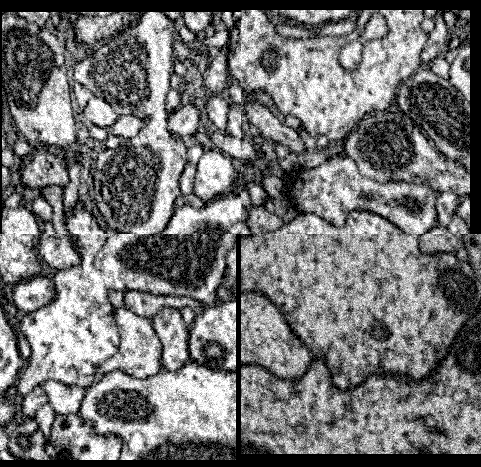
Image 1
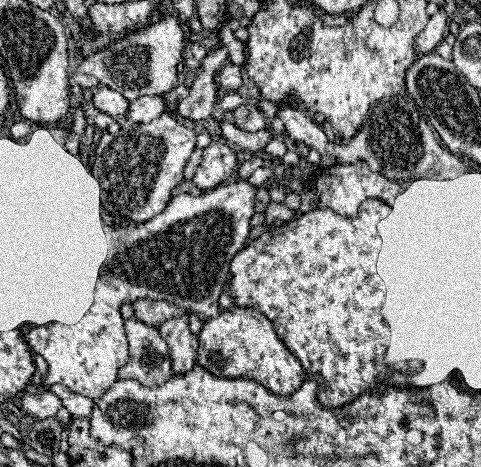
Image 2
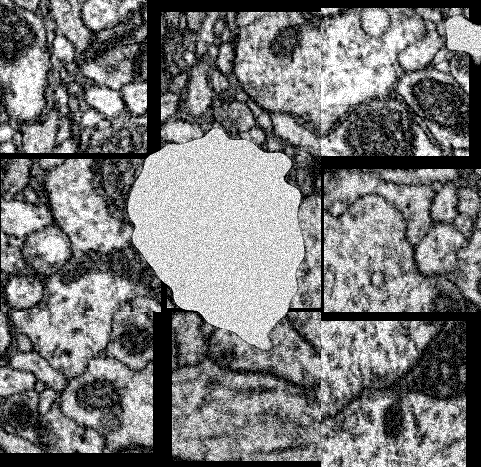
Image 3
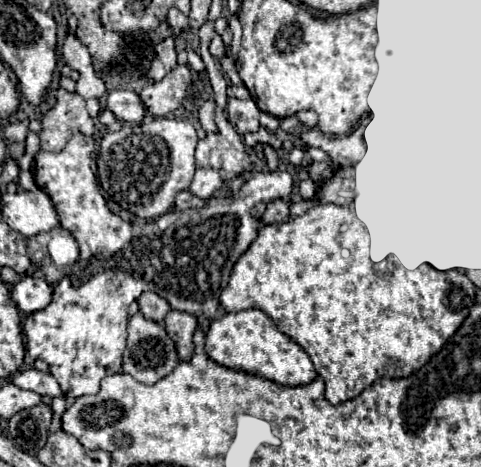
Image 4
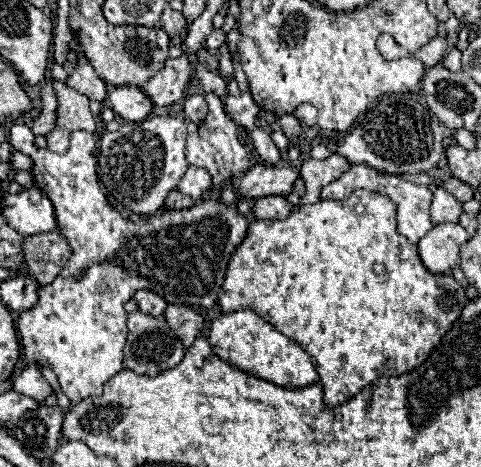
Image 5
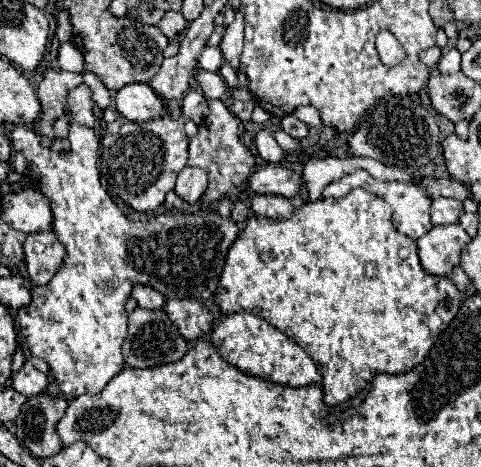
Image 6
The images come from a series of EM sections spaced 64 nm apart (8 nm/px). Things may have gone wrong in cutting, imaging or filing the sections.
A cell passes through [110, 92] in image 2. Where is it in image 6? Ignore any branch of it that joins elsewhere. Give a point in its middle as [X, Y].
[139, 102]

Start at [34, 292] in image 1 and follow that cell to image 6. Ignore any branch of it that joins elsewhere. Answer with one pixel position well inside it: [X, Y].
[14, 292]

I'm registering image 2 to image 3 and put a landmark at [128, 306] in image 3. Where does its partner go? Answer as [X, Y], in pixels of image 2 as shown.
[132, 308]

